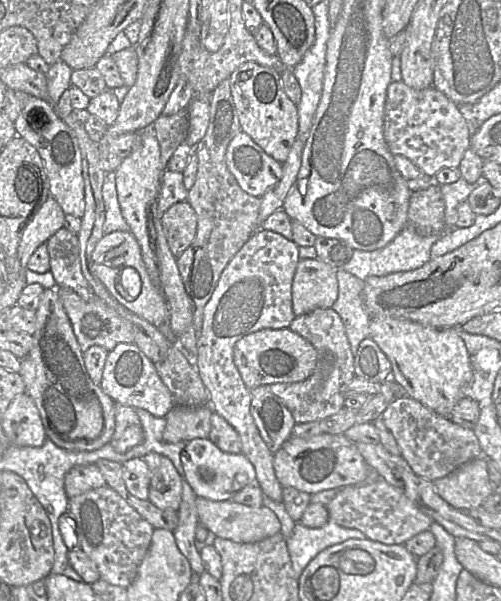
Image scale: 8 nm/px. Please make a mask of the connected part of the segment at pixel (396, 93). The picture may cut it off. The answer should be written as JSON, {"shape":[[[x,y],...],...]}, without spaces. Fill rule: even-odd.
{"shape":[[[401,80],[391,82],[387,88],[384,138],[393,155],[406,157],[429,176],[444,168],[458,168],[471,145],[471,135],[458,105],[433,86],[417,90]]]}

